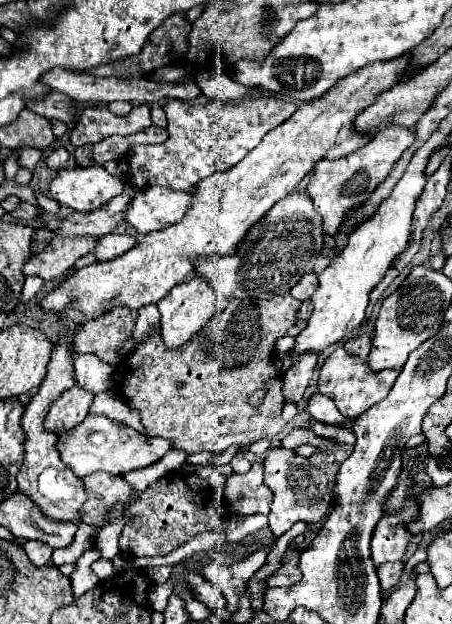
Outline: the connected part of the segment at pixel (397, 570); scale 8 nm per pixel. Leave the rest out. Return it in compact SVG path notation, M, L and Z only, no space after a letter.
M393 561L393 563L385 563L377 567L377 575L381 581L381 589L389 589L399 581L399 575L403 571L403 561Z

